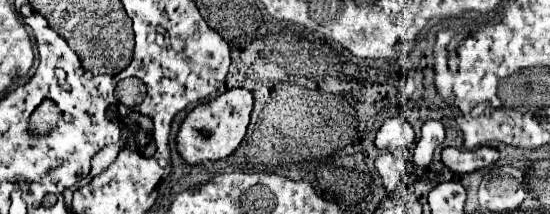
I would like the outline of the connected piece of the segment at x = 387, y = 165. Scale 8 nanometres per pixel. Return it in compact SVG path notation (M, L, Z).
M382 152L378 158L376 158L376 170L380 172L382 180L384 180L384 188L388 192L396 190L398 182L400 182L400 172L396 168L396 162L394 162L394 156L390 152Z

